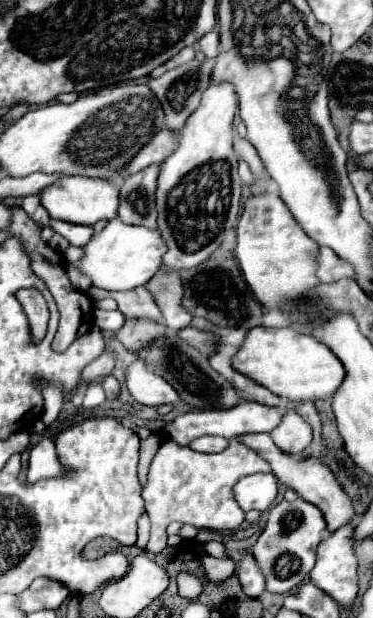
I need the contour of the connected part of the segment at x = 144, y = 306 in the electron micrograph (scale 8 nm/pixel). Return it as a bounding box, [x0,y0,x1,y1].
[88,287,162,321]

